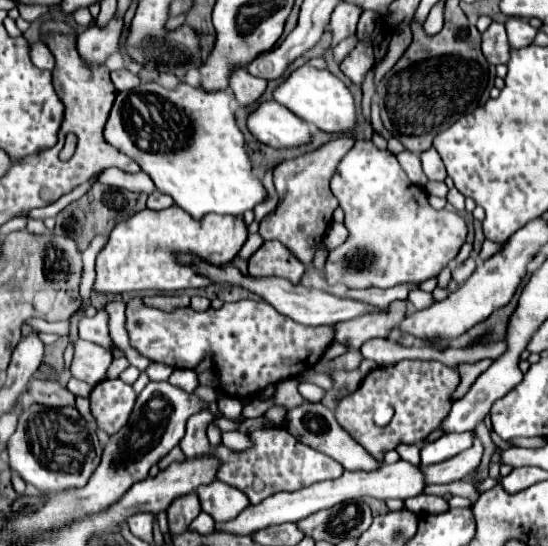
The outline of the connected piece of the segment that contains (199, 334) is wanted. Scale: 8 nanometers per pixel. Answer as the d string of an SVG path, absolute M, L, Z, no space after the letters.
M139 297L127 303L127 331L131 345L139 345L141 355L175 369L179 365L195 367L203 355L213 353L221 387L237 399L251 397L271 383L311 369L333 337L331 327L301 327L293 319L277 313L267 301L225 303L217 311L207 309L203 313L191 307L165 313L145 307Z

